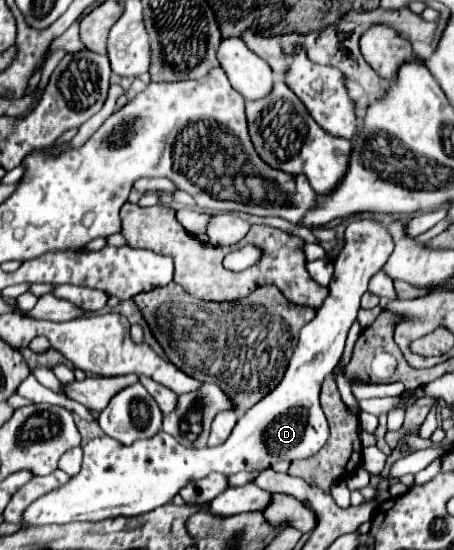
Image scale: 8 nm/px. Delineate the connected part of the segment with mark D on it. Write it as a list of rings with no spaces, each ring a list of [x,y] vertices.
[[[356,219],[348,223],[344,249],[340,259],[334,261],[334,277],[328,287],[330,293],[318,307],[316,317],[300,329],[284,377],[238,419],[226,443],[218,447],[186,449],[166,431],[158,431],[150,439],[138,439],[132,445],[122,445],[112,437],[92,439],[82,447],[84,461],[80,473],[70,477],[66,485],[28,505],[22,513],[22,525],[42,527],[52,523],[136,517],[170,503],[184,485],[212,471],[232,475],[238,471],[268,469],[282,459],[294,461],[318,453],[328,439],[328,421],[318,401],[320,385],[342,357],[348,329],[356,321],[360,297],[366,293],[370,277],[384,267],[392,251],[394,239],[380,221]]]

